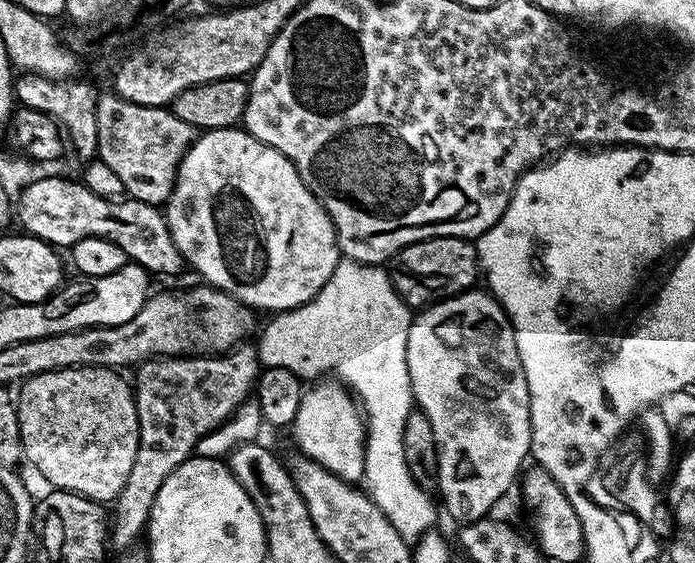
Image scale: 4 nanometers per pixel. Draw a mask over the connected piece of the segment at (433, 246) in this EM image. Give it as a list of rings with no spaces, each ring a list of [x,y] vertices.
[[[439,236],[414,242],[397,252],[390,261],[390,275],[396,293],[412,310],[420,310],[437,300],[469,291],[475,285],[472,283],[476,276],[478,280],[480,271],[480,257],[476,254],[475,243],[462,236]]]

